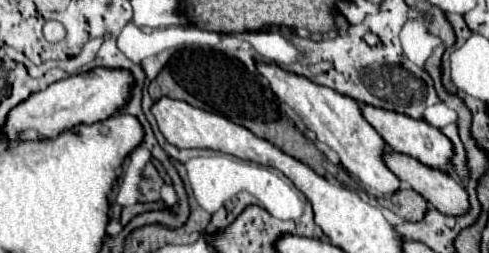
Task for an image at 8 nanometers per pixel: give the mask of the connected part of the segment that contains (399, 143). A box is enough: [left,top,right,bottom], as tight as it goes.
[363,106,453,174]

